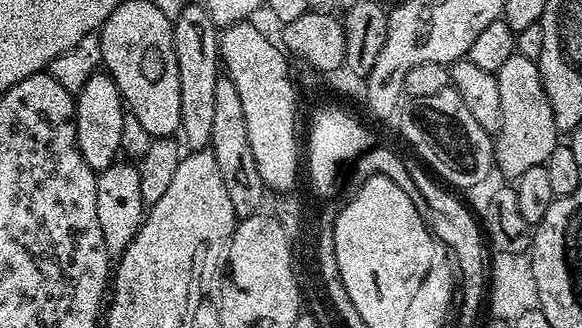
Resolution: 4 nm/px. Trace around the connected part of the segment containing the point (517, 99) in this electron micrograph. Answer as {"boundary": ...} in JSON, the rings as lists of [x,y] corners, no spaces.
{"boundary":[[[518,53],[509,57],[505,65],[495,72],[497,77],[497,89],[501,93],[501,129],[494,136],[495,144],[495,167],[503,175],[508,175],[511,181],[518,179],[525,169],[544,166],[553,153],[553,149],[560,146],[561,133],[553,121],[553,109],[549,105],[549,97],[543,88],[543,78],[539,72],[539,65],[536,60],[529,57],[521,57]]]}

